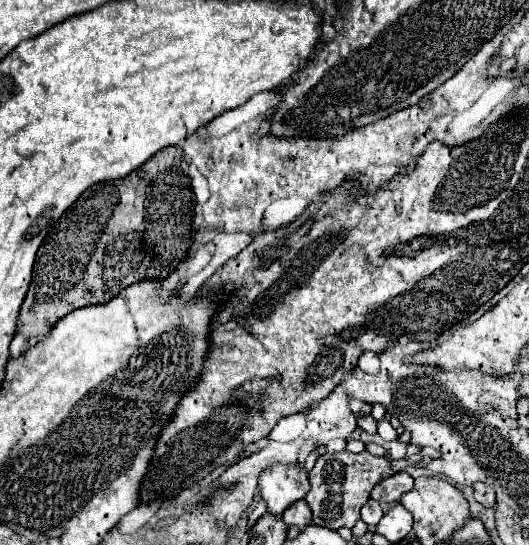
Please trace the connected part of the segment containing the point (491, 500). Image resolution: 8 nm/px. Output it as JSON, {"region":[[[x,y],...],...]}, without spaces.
{"region":[[[475,482],[473,484],[473,492],[475,492],[475,500],[479,504],[483,504],[485,508],[495,508],[495,492],[487,484]]]}

